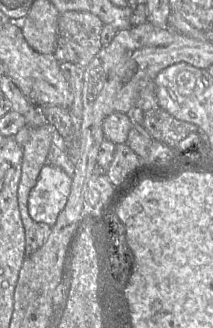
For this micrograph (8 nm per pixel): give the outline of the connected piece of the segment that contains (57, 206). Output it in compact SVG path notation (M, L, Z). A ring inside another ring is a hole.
M47 160L29 198L31 218L53 226L67 203L71 185L72 177Z

